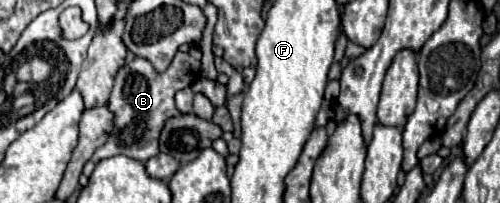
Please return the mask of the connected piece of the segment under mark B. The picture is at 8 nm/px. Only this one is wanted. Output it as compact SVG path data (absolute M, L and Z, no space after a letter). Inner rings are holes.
M191 47L189 53L177 53L173 63L163 71L153 71L153 65L147 59L135 57L131 63L123 65L115 77L115 87L109 97L109 109L115 115L115 127L109 135L109 141L99 147L93 155L93 163L109 159L113 155L127 155L137 161L149 161L159 153L159 135L161 127L171 117L181 115L175 107L175 93L189 87L201 75L201 49Z

